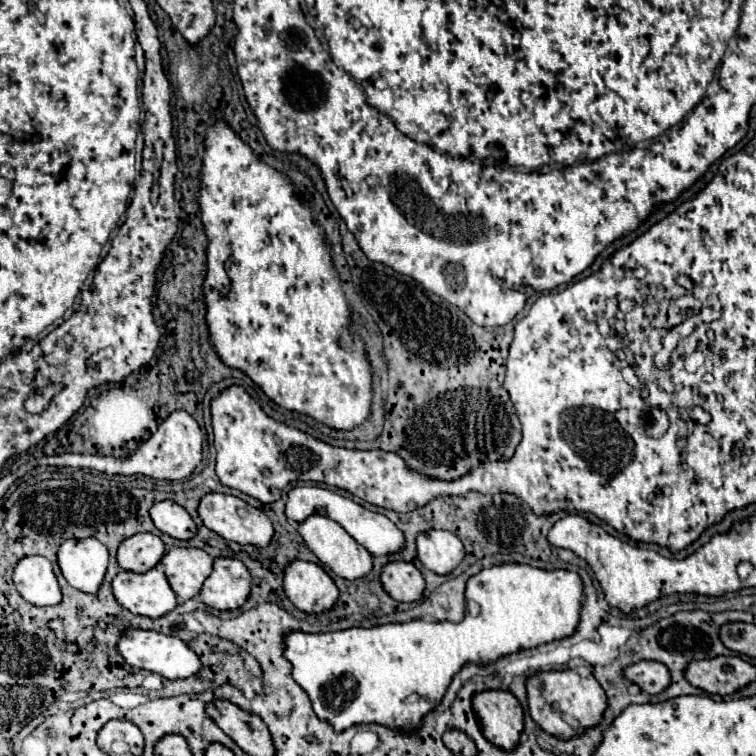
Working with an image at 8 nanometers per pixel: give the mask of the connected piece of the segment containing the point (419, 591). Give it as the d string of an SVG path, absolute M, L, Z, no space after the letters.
M391 562L381 572L385 592L397 602L417 602L423 598L425 580L421 572L409 562Z

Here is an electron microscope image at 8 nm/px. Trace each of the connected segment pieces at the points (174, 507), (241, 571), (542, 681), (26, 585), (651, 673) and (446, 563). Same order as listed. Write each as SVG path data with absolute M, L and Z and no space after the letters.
M171 500L165 502L157 502L151 508L151 518L155 522L155 526L171 536L171 538L179 538L179 540L191 540L197 534L197 524L193 522L193 518L187 514L187 510Z
M217 558L211 576L203 582L201 600L215 610L235 610L251 592L251 576L239 560Z
M575 670L563 672L539 672L527 680L529 712L535 724L559 740L569 740L573 736L583 736L585 730L595 728L603 722L603 712L607 708L607 696L601 684L593 678L581 678Z
M43 556L23 558L13 572L17 592L33 606L55 606L61 602L61 588L53 566Z
M643 660L625 668L625 678L637 684L647 694L661 694L671 684L671 674L665 664Z
M429 530L419 534L417 552L423 566L439 576L451 574L465 558L465 548L453 532Z

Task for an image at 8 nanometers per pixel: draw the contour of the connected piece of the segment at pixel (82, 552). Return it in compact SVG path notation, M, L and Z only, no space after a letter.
M95 538L67 540L61 544L59 568L65 580L87 594L95 594L107 572L107 548Z

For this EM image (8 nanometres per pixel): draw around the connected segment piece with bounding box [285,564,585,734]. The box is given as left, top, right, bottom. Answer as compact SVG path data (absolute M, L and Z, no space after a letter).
M501 564L481 570L467 582L467 600L477 602L479 614L465 614L461 622L411 620L375 628L349 628L329 634L291 632L285 638L285 656L293 664L293 680L309 694L315 714L339 734L357 724L381 724L397 732L417 732L423 716L441 702L451 678L465 666L491 664L507 654L537 648L571 636L579 626L585 600L583 582L575 572L539 570L527 564Z

